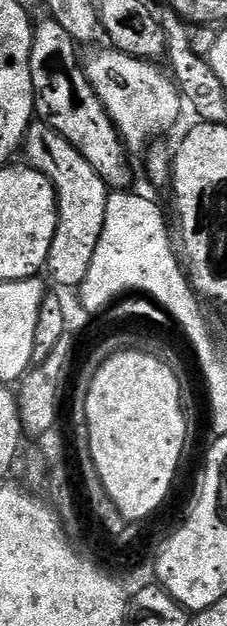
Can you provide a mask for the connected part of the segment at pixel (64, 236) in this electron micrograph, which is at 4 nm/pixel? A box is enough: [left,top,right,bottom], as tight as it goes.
[22,120,110,290]

